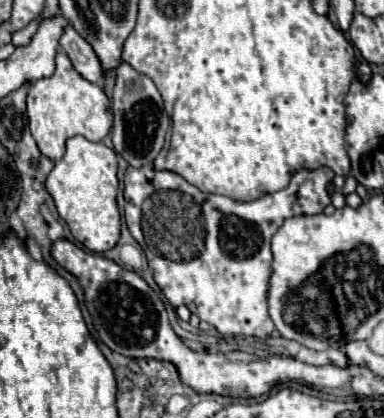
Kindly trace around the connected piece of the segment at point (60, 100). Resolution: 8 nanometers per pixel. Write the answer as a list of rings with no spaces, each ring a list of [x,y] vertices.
[[[58,52],[56,72],[50,78],[42,78],[30,84],[28,122],[40,152],[50,160],[60,160],[66,138],[80,134],[86,140],[100,142],[110,132],[110,100],[98,84],[88,82],[74,70],[70,58],[64,52]]]

